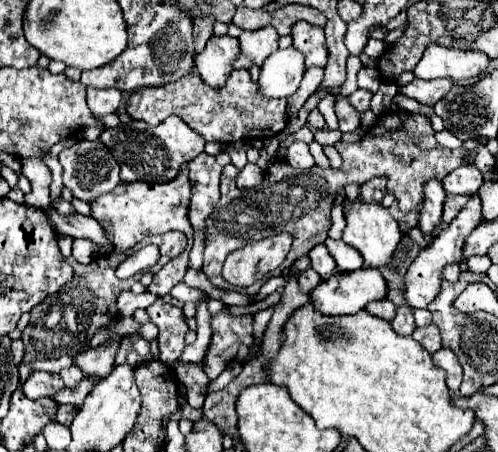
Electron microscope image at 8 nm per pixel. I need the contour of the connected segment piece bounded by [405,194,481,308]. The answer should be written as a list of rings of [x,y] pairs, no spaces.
[[[479,194],[471,196],[471,200],[463,206],[463,210],[457,214],[455,220],[451,220],[451,224],[441,232],[441,236],[437,236],[423,252],[419,252],[419,256],[411,262],[407,274],[405,274],[405,302],[411,308],[427,308],[427,304],[439,294],[441,290],[441,270],[445,268],[445,264],[457,264],[463,256],[463,244],[465,238],[471,234],[471,230],[481,222],[481,200]]]

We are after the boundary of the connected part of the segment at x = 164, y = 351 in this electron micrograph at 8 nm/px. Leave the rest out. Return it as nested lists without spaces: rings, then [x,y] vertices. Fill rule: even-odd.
[[[159,298],[153,306],[149,306],[149,316],[151,322],[159,326],[159,338],[157,338],[161,350],[159,360],[171,364],[173,358],[175,362],[185,348],[185,334],[187,334],[187,324],[181,308]]]

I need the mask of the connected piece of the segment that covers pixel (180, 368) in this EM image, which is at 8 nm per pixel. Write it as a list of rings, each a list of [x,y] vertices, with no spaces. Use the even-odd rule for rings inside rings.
[[[177,364],[175,374],[185,388],[187,404],[191,408],[201,408],[209,388],[209,378],[205,376],[203,368],[199,368],[199,364]]]

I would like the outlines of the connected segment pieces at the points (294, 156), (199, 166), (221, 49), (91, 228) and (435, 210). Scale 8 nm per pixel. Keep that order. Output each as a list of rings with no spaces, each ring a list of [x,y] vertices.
[[[293,142],[285,154],[285,160],[297,170],[307,170],[315,166],[315,160],[309,154],[309,146],[305,142]]]
[[[205,152],[189,162],[189,182],[191,182],[191,204],[189,220],[195,228],[205,230],[205,220],[219,202],[219,176],[223,166],[229,164],[229,154],[207,156]]]
[[[211,36],[205,50],[195,56],[195,68],[205,84],[221,88],[233,66],[231,62],[239,56],[239,40],[231,36]]]
[[[47,210],[47,218],[49,218],[51,228],[57,234],[71,236],[71,238],[89,238],[97,244],[97,248],[103,248],[105,244],[111,244],[105,236],[105,230],[91,216],[81,216],[81,214],[61,216],[55,210]]]
[[[431,180],[425,188],[423,204],[421,204],[421,218],[419,218],[419,228],[425,234],[425,240],[431,242],[431,230],[441,222],[441,212],[443,212],[443,200],[445,200],[445,190],[439,180]]]

